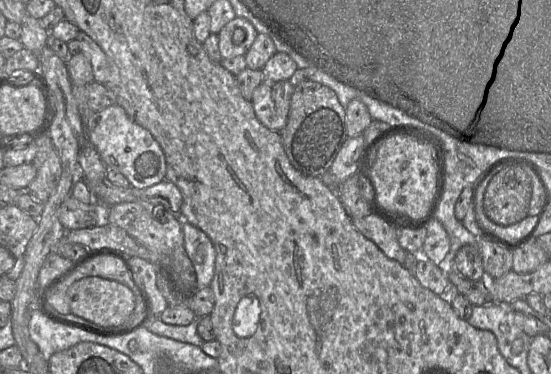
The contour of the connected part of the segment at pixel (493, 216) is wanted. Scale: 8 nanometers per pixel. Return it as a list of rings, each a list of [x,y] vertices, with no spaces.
[[[498,164],[498,171],[494,174],[486,188],[484,194],[484,212],[497,225],[510,226],[528,216],[531,183],[528,174],[522,167],[523,165],[520,164]]]

